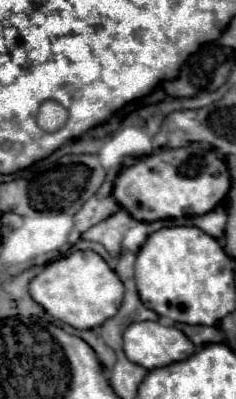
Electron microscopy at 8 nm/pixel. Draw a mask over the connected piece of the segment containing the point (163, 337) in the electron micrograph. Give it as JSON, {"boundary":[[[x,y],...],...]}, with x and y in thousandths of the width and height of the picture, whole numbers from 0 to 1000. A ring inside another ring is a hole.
{"boundary":[[[669,805],[559,810],[525,830],[525,885],[559,910],[619,925],[703,920],[712,910],[780,905],[831,870],[746,820],[695,820]]]}

